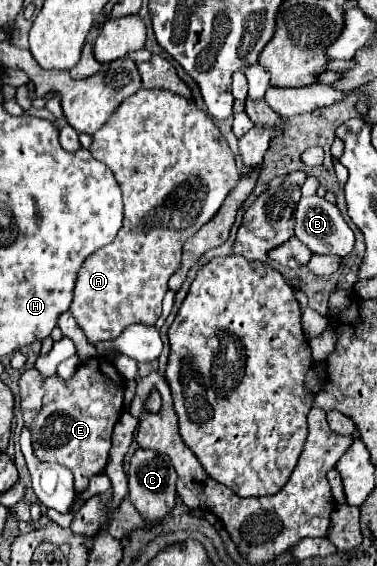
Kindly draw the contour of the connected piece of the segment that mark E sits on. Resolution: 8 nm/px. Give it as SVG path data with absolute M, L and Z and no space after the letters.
M92 358L78 366L78 372L62 380L44 378L38 370L24 370L20 376L20 398L24 422L32 432L34 456L38 460L58 462L74 470L76 490L84 492L92 476L104 472L112 446L112 430L122 414L124 378L110 360Z

